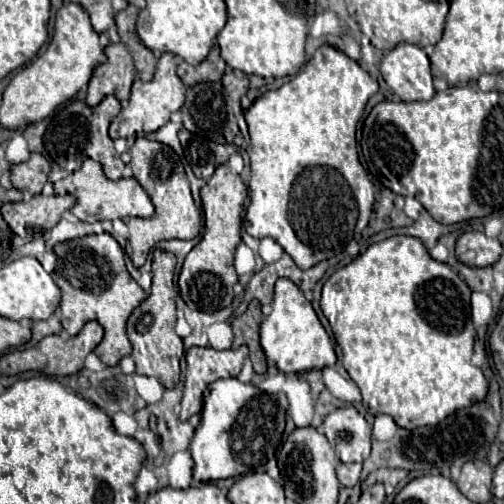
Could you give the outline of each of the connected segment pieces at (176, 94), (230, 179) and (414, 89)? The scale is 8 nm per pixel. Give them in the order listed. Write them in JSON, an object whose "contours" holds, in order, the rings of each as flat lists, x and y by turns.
{"contours":[[[166,52,158,60,156,74,154,74,154,78,150,82,134,80,130,106,123,108,110,124,109,136,113,140,156,132,158,128,162,128,170,120,172,112,180,110,180,106,184,104,184,84,176,76,176,70,181,61,178,56]],[[218,166,206,186,200,190,202,206,204,206,204,236,190,250,182,264,180,272,180,296,188,304,188,308,196,308,202,312,216,312,232,304,234,284,238,282,238,274,234,270,234,250,240,244,240,228,242,228,242,206,248,196,248,188,242,178,228,170,228,166]],[[398,44,384,58,384,82,404,102,430,100,434,96,429,57,420,46]]]}

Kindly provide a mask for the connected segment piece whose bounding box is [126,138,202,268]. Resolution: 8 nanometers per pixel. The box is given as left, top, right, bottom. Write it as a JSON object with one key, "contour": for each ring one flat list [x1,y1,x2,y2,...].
{"contour":[[136,138,134,146,130,148,130,154,132,154,130,166,134,170,134,178,142,184,142,188,148,192,148,196,152,198,156,206,156,212,150,218,128,218,126,220,130,228,128,240,132,246,132,262,136,268,140,268,146,262,146,256,156,242,172,240,172,238,190,240,198,236,202,228,200,228,200,210,196,208,192,200,188,178,186,178,184,166,180,164,178,154,166,144,152,142,148,138]]}

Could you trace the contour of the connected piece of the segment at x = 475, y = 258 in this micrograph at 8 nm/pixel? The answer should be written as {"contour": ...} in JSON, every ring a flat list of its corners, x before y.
{"contour":[[466,232,456,242,456,258,466,266,492,266,500,254,500,242,496,238,488,238,484,232]]}

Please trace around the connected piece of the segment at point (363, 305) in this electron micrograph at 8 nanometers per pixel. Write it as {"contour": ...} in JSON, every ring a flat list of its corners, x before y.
{"contour":[[414,236,380,240,326,280,320,306,342,348,342,364,358,384,370,414,390,414,400,428,412,430,438,424,456,410,484,400,488,382,470,362,474,352,474,332,468,326,470,292,466,282,448,264,434,260]]}

